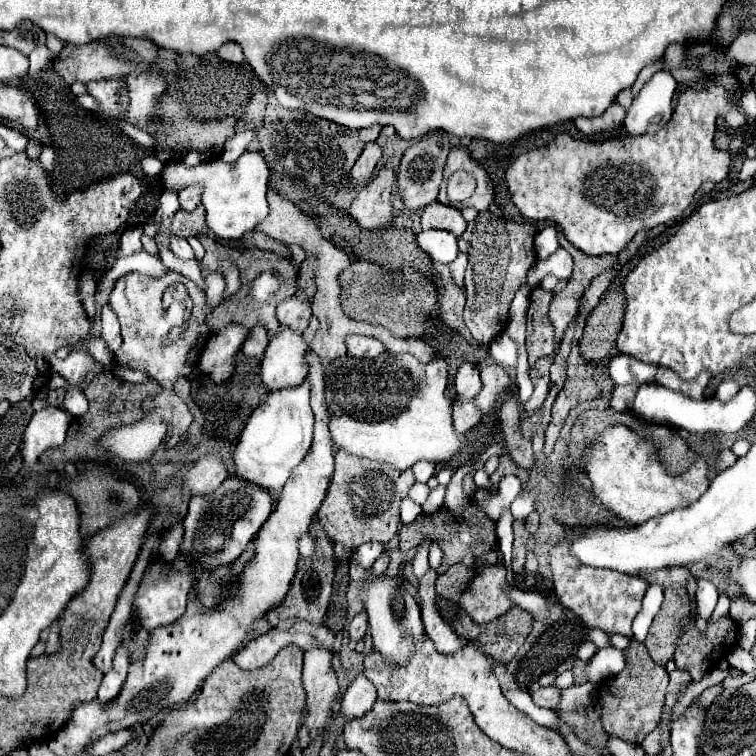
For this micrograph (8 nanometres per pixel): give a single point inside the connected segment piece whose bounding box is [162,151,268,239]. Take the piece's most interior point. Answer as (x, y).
(234, 195)

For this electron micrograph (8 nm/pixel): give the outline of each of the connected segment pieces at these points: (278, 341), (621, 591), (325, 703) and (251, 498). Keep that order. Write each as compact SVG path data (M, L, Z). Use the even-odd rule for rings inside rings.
M282 329L268 345L262 359L262 383L270 389L284 389L300 385L308 375L306 365L308 345L296 331Z
M560 539L560 543L552 549L550 567L554 573L554 593L562 607L574 611L588 627L598 627L606 633L620 633L624 637L632 637L632 621L638 615L642 597L648 589L648 583L644 579L582 565L568 553L566 539Z
M314 645L304 653L304 689L306 689L306 705L308 705L308 719L306 725L310 729L310 739L322 731L330 719L330 709L340 693L336 671L332 669L332 655L334 651L322 645Z
M230 477L212 495L194 495L190 499L188 513L184 517L184 539L180 551L192 563L192 567L226 565L242 555L272 511L274 499L264 487Z

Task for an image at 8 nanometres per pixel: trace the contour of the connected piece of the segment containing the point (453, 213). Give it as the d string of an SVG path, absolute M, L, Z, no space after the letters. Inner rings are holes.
M432 203L424 207L422 213L422 229L444 229L460 237L466 229L466 221L456 207Z

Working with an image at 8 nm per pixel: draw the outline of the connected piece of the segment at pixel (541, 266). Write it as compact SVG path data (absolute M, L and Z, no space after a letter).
M558 249L554 255L550 255L544 261L538 261L538 265L530 271L528 275L528 285L532 287L532 281L536 281L536 275L546 275L552 273L558 279L568 279L572 275L572 267L574 267L574 259L566 249Z

